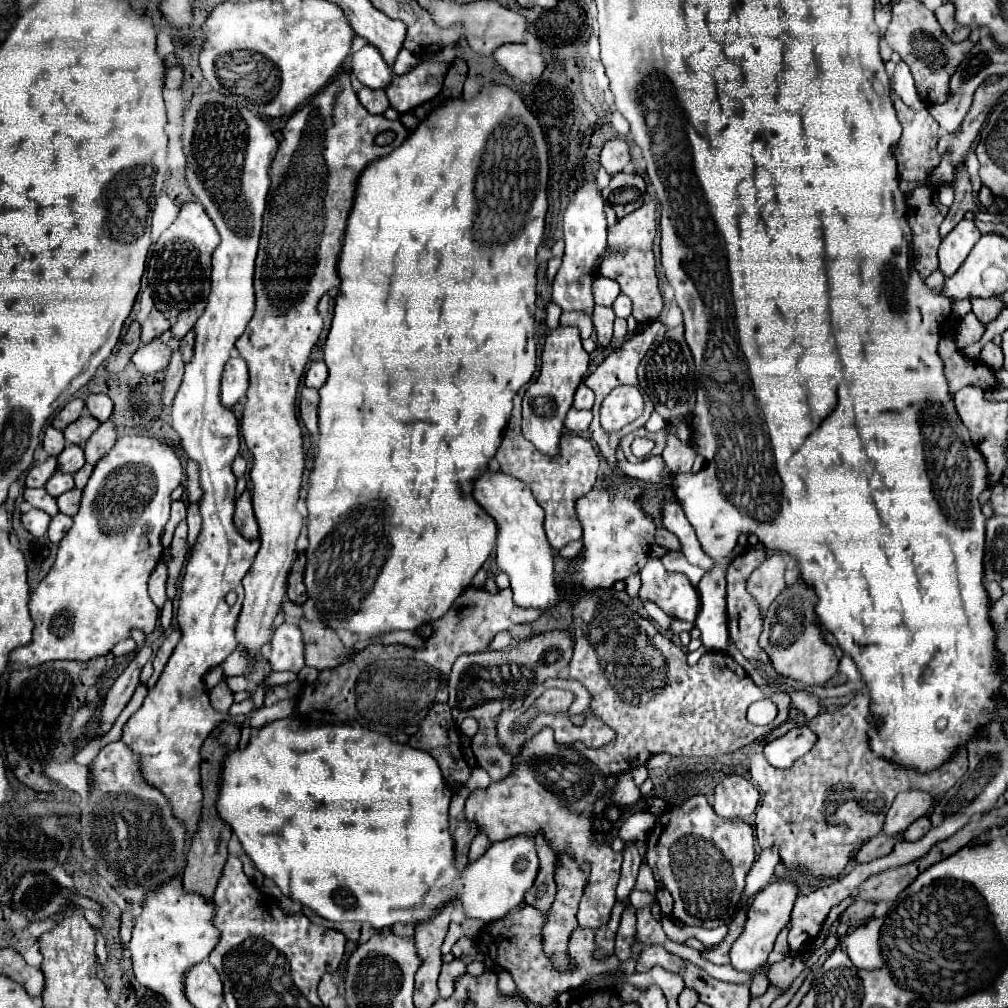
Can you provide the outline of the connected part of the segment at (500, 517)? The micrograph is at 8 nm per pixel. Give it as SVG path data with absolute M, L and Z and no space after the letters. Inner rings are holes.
M498 470L488 476L478 476L472 484L472 496L478 504L494 518L498 526L496 540L496 564L510 578L510 588L514 592L514 602L522 608L542 608L550 610L558 602L558 586L554 582L552 548L544 536L544 510L534 500L530 488Z

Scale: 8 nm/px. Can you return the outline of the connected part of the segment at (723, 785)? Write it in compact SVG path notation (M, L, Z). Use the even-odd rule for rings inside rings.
M730 774L720 780L714 790L714 812L722 818L748 818L758 804L758 790L740 774Z

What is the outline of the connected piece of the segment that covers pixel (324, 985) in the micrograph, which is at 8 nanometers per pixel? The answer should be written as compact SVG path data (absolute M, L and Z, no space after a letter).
M332 974L322 976L322 980L320 980L320 984L318 984L318 994L320 994L320 1000L322 1000L322 1002L334 998L334 994L336 994L336 986L332 984Z

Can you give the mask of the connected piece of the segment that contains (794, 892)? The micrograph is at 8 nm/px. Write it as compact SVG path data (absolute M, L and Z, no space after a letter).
M776 880L776 882L768 884L764 890L760 890L752 898L744 932L738 936L738 940L732 944L732 950L730 950L730 960L736 970L744 970L744 972L754 974L758 968L764 968L764 970L768 968L766 958L774 948L776 936L788 924L796 898L798 898L798 886L792 882L784 882L784 880Z

